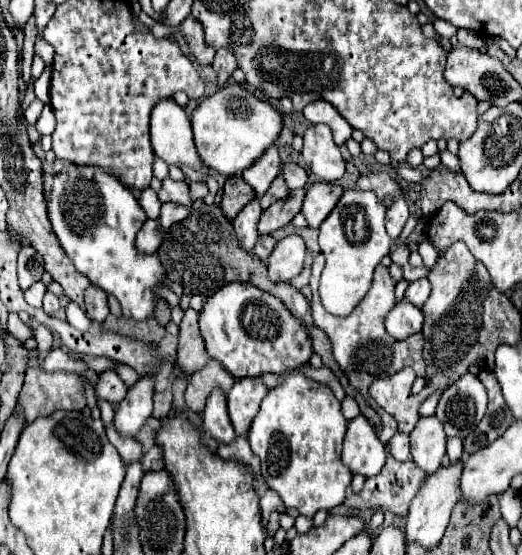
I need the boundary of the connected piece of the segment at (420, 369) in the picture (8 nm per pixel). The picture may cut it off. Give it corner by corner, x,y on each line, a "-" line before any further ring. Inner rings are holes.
318,254
314,258
314,264
312,264
312,278
310,278
310,286
312,286
312,316
314,316
314,324
318,328
322,328
328,338
332,340
332,352
334,352
334,358
336,362
340,364
340,368
346,372
350,384
364,396
364,400
374,408
378,410
378,414
382,416
382,426
376,428
378,436
382,442
388,442
396,430
398,430
398,422
394,420
394,416
390,416
386,410
382,410
368,394
368,388
370,384
374,382
374,378
378,376
380,368
382,368
382,362
386,362
386,376
388,374
396,374
400,372
402,368
410,366
416,376
424,378
428,382
428,376
426,376
426,362
422,358
422,348
424,348
424,338
422,336
412,336
410,340
404,340
404,342
398,342
394,340
386,328
384,328
384,318
386,318
386,312
396,304
394,300
394,288
396,288
396,282
392,280
388,268
384,266
378,266
376,268
376,276
374,276
374,284
370,288
370,292
362,298
362,302
358,304
358,308
354,308
354,312
346,318
336,318
332,316
330,312
326,312
326,308
322,306
320,302
320,294
318,294
318,282
320,282
320,274
322,274
322,268
324,268
324,256

